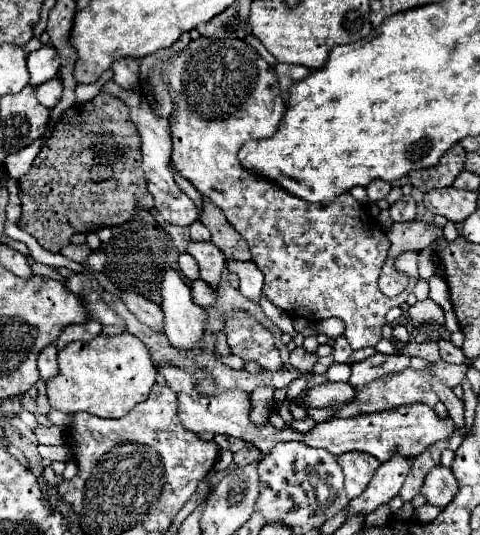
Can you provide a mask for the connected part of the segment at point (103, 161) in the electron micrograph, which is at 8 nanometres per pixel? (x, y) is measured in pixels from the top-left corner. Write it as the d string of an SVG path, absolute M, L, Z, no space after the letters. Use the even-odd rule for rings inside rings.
M102 90L94 100L86 104L74 104L58 120L52 138L46 140L40 154L34 158L30 172L18 180L22 200L22 218L18 226L24 232L32 234L44 250L60 252L70 244L70 238L76 232L88 234L104 226L128 222L128 218L136 214L136 206L148 204L148 200L140 194L142 188L146 190L146 180L140 170L142 154L138 148L140 134L136 130L136 124L130 120L128 106L120 98ZM102 170L110 170L106 178L102 178Z

